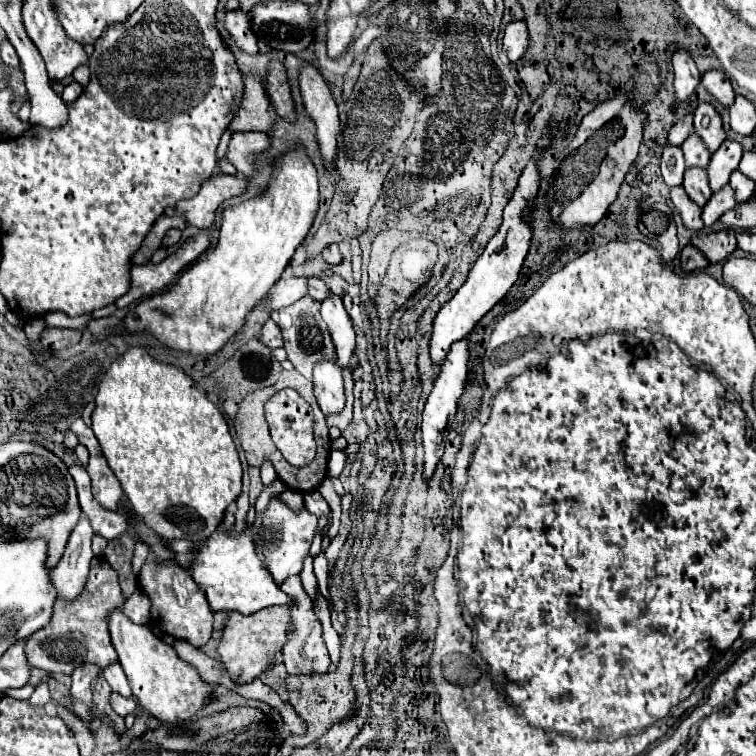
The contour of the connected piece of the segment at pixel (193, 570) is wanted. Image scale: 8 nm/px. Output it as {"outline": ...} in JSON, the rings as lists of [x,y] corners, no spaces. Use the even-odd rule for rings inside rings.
{"outline":[[[215,531],[207,539],[207,545],[201,547],[197,555],[193,555],[189,573],[195,579],[195,583],[203,587],[213,611],[239,611],[243,615],[251,615],[261,607],[295,603],[295,599],[283,593],[269,577],[269,571],[255,553],[255,545],[249,531],[241,535]]]}

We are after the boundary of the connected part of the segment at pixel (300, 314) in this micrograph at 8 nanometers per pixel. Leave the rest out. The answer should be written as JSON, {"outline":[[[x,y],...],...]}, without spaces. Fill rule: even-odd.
{"outline":[[[305,295],[297,303],[293,303],[289,307],[281,307],[281,309],[277,309],[277,311],[271,313],[271,319],[283,331],[283,339],[285,339],[285,345],[283,347],[285,347],[285,351],[289,355],[289,361],[295,365],[295,369],[301,375],[305,375],[309,379],[311,379],[313,365],[317,361],[321,361],[321,359],[333,359],[333,353],[335,353],[335,347],[333,347],[331,335],[329,335],[329,329],[327,329],[325,321],[321,319],[319,307],[321,307],[319,301],[315,301],[313,297]]]}

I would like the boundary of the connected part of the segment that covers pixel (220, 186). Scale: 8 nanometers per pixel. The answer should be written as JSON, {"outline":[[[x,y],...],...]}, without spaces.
{"outline":[[[219,173],[205,181],[199,193],[187,201],[177,203],[177,211],[185,215],[189,225],[199,229],[209,229],[215,221],[215,213],[225,199],[237,197],[247,191],[247,179],[241,175]]]}

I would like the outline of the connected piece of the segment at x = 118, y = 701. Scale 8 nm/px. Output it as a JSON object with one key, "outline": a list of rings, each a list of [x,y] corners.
{"outline":[[[111,693],[111,699],[109,699],[109,703],[111,703],[111,707],[113,707],[113,711],[119,715],[119,717],[127,717],[129,713],[133,713],[135,711],[135,707],[137,707],[137,703],[135,703],[135,699],[133,697],[121,697],[119,693]]]}

